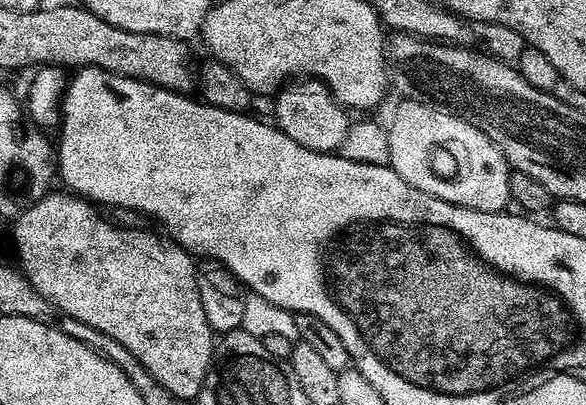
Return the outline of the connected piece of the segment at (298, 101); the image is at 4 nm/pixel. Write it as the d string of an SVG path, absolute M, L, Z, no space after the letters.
M299 80L278 91L273 118L285 136L297 140L301 148L330 154L338 151L345 140L349 125L346 113L348 111L333 97L327 85L318 80Z

